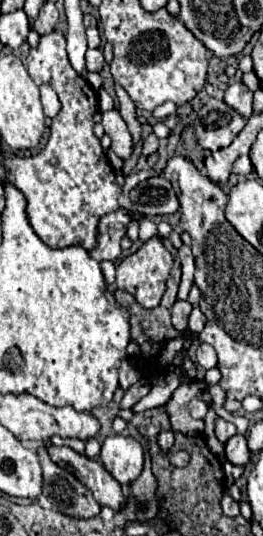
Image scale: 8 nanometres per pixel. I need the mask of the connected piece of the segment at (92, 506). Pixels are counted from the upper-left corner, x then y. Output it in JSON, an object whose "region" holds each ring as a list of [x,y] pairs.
{"region":[[[39,446],[39,460],[43,466],[43,494],[65,516],[93,518],[101,506],[95,502],[89,488],[85,488],[71,472],[51,462],[45,446]]]}

